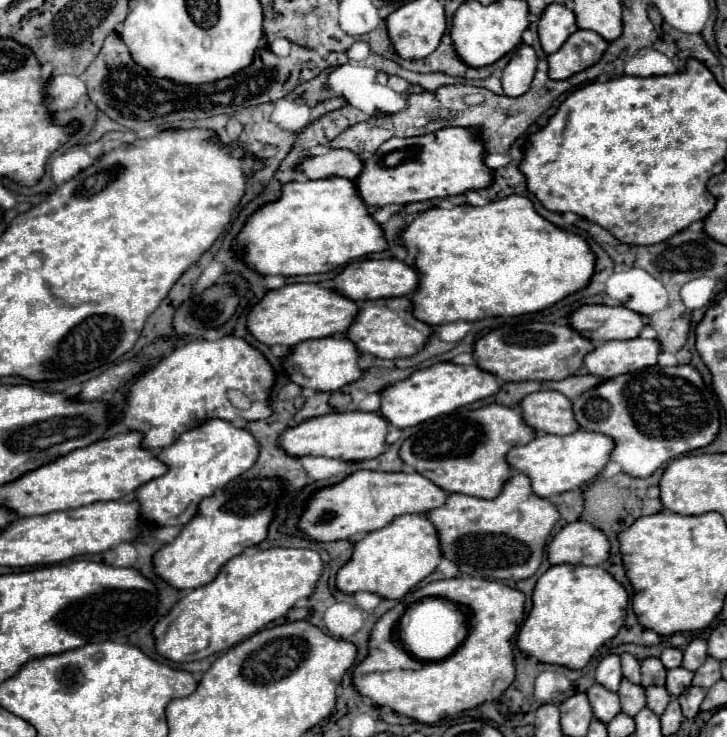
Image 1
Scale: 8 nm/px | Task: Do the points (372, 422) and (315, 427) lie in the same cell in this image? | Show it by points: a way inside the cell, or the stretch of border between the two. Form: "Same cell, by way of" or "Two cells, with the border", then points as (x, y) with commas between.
Same cell, by way of (343, 428)

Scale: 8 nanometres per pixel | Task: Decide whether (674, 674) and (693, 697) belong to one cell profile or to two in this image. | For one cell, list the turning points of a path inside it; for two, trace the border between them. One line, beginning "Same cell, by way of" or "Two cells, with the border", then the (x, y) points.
Two cells, with the border (675, 698), (676, 696), (682, 695), (689, 687), (692, 687), (692, 685)

